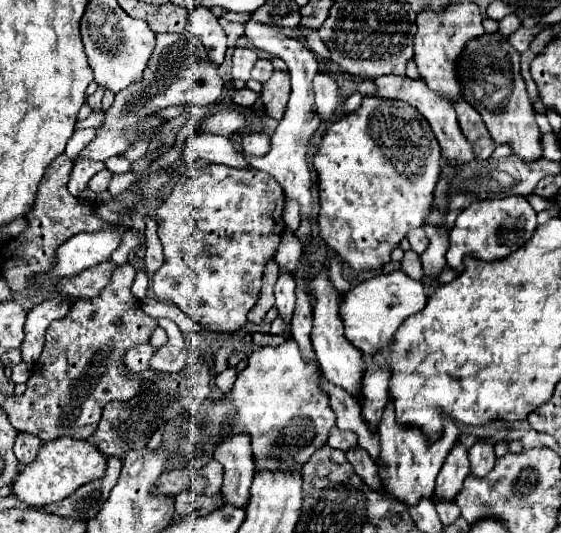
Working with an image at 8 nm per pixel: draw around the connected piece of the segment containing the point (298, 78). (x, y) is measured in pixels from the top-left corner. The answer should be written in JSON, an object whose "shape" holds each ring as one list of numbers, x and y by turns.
{"shape":[[249,21,245,25,245,35,257,49,269,51,271,55,275,55,275,57,279,57,279,59,283,59,287,63,289,73,291,73,291,97,289,97,285,117,279,121,279,125,275,129,275,135,271,139,269,153,263,155,263,157,249,157,249,155,243,153,243,157,249,159,251,167,273,175,281,183,281,187,283,187,283,191,285,191,285,195,289,199,299,201,299,205,303,209,303,217,301,217,301,227,297,229,297,235,303,241,303,247,307,247,309,229,311,229,311,225,307,221,307,211,311,209,311,173,309,173,309,165,307,165,307,149,309,149,309,141,311,141,313,133,317,131,317,127,321,123,321,119,317,115,315,101,313,101,311,81,319,73,319,63,317,63,317,57,315,57,313,51,309,51,301,41,287,37,281,27]]}

